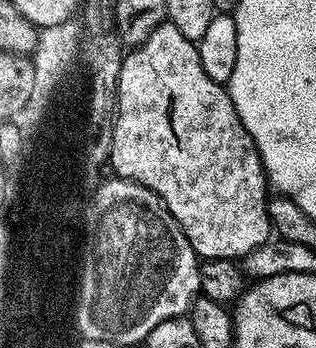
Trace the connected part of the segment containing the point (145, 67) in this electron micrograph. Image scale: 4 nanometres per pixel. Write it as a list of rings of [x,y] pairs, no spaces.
[[[164,22],[156,26],[142,44],[132,47],[123,58],[119,76],[119,101],[117,115],[113,120],[112,146],[109,155],[109,167],[115,172],[114,175],[121,180],[131,180],[134,184],[145,186],[159,195],[163,205],[173,214],[173,218],[179,224],[180,230],[189,238],[196,256],[203,260],[227,259],[238,261],[247,256],[257,246],[261,246],[272,239],[273,229],[271,219],[267,213],[269,199],[269,185],[267,175],[263,173],[263,163],[259,160],[259,152],[255,149],[253,138],[245,130],[241,118],[231,101],[230,91],[224,85],[213,82],[209,74],[201,66],[201,58],[196,41],[185,38],[176,24]]]

